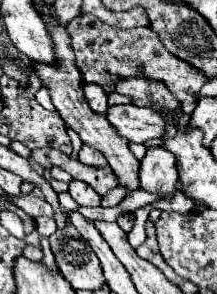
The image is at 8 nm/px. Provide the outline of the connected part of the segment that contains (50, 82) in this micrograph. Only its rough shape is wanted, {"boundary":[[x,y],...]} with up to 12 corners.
{"boundary":[[45,23],[57,67],[37,65],[61,119],[99,149],[119,185],[139,189],[129,141],[93,113],[63,27]]}

